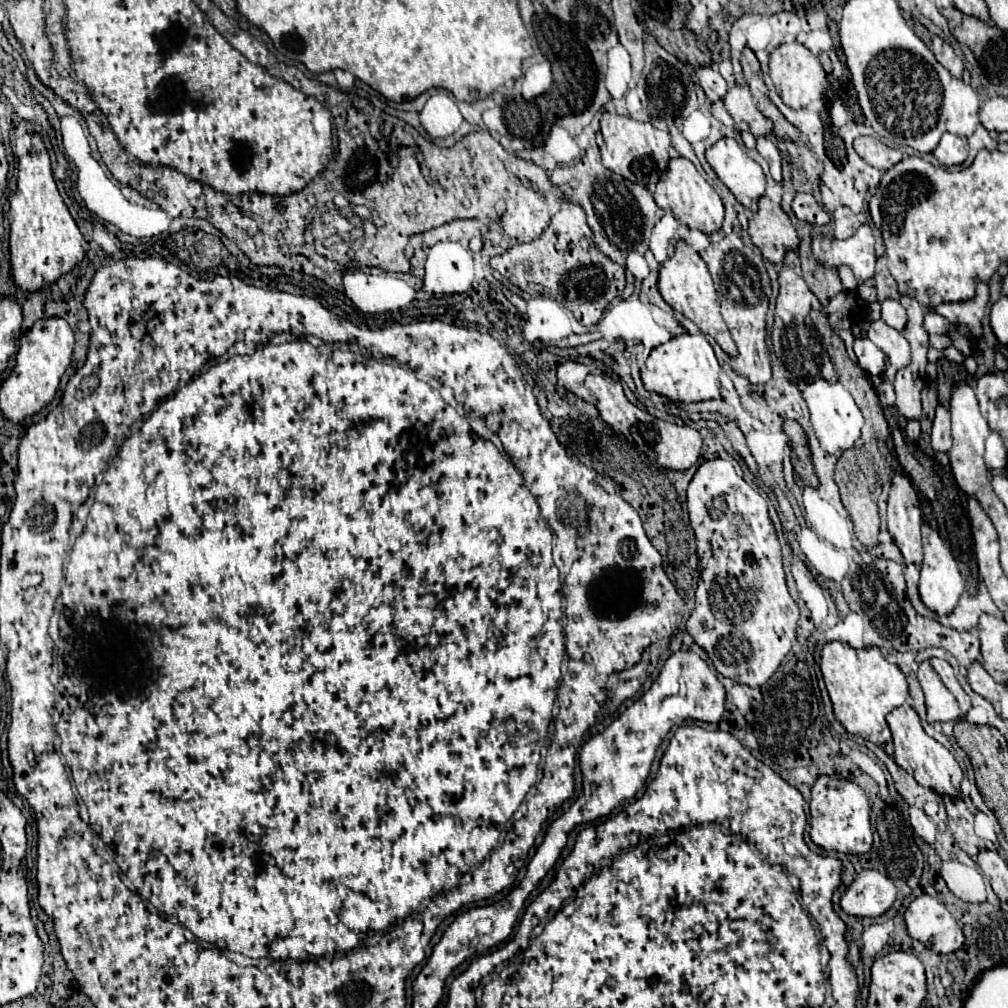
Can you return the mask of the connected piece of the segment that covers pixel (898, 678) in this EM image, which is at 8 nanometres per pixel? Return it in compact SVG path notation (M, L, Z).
M831 641L823 647L819 667L829 697L833 701L835 717L843 723L843 727L849 733L859 735L877 745L885 745L887 741L891 741L891 731L887 727L885 715L893 711L897 705L903 705L909 695L907 679L901 673L901 669L889 663L879 647L853 649L847 643L839 641Z

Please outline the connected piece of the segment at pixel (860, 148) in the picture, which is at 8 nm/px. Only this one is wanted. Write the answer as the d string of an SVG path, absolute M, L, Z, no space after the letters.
M857 137L853 141L855 151L875 169L887 171L891 169L895 163L901 161L903 153L899 149L891 149L885 143L881 143L877 137Z

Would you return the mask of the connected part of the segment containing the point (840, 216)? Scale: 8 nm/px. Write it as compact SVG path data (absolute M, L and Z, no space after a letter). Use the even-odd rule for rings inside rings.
M837 207L833 211L833 233L835 239L849 239L857 229L859 229L859 221L855 217L855 213L849 207Z

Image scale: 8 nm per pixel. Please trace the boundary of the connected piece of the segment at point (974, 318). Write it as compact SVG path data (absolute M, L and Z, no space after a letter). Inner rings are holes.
M979 281L973 299L969 299L969 301L959 301L959 303L941 303L941 305L935 307L935 309L925 307L923 311L925 311L925 313L935 311L935 313L939 313L939 315L943 315L943 317L947 317L947 319L959 321L961 325L971 327L973 337L979 339L979 337L981 337L981 317L983 317L983 313L985 313L987 303L989 303L989 287L987 287L983 281Z

